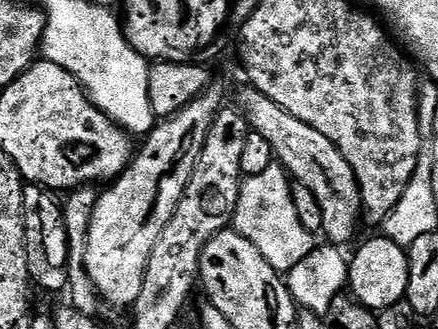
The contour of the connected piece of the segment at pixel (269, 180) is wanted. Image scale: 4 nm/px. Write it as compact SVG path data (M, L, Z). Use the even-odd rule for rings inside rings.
M279 165L266 169L266 173L247 176L240 185L240 199L234 218L236 232L246 237L246 241L250 241L254 249L258 249L258 253L262 253L262 257L266 257L266 261L270 261L270 265L278 273L287 273L294 269L294 265L298 265L298 261L302 261L302 257L306 257L314 246L313 232L306 230L302 221L298 221L298 213L292 200L292 188L288 172Z

